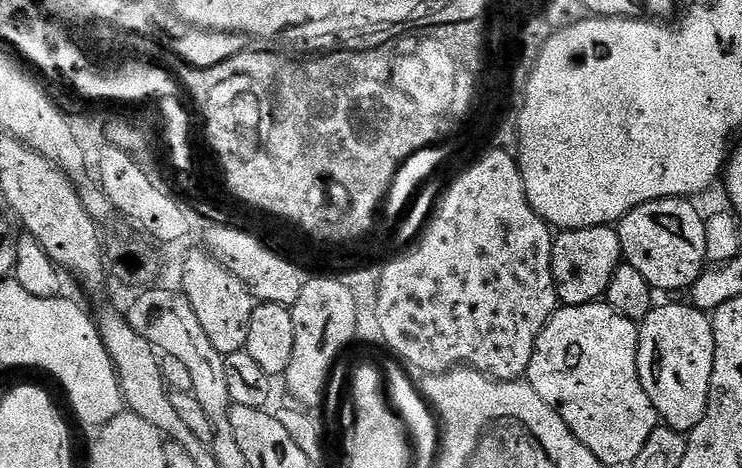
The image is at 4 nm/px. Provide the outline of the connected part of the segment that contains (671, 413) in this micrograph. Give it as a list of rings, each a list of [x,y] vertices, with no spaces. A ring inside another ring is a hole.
[[[688,302],[664,304],[661,308],[660,305],[653,307],[652,311],[643,317],[643,320],[639,325],[638,362],[642,369],[644,389],[650,402],[654,402],[657,417],[674,431],[687,434],[694,426],[698,426],[698,422],[702,422],[708,405],[710,378],[714,370],[714,330],[709,313],[693,308]]]

